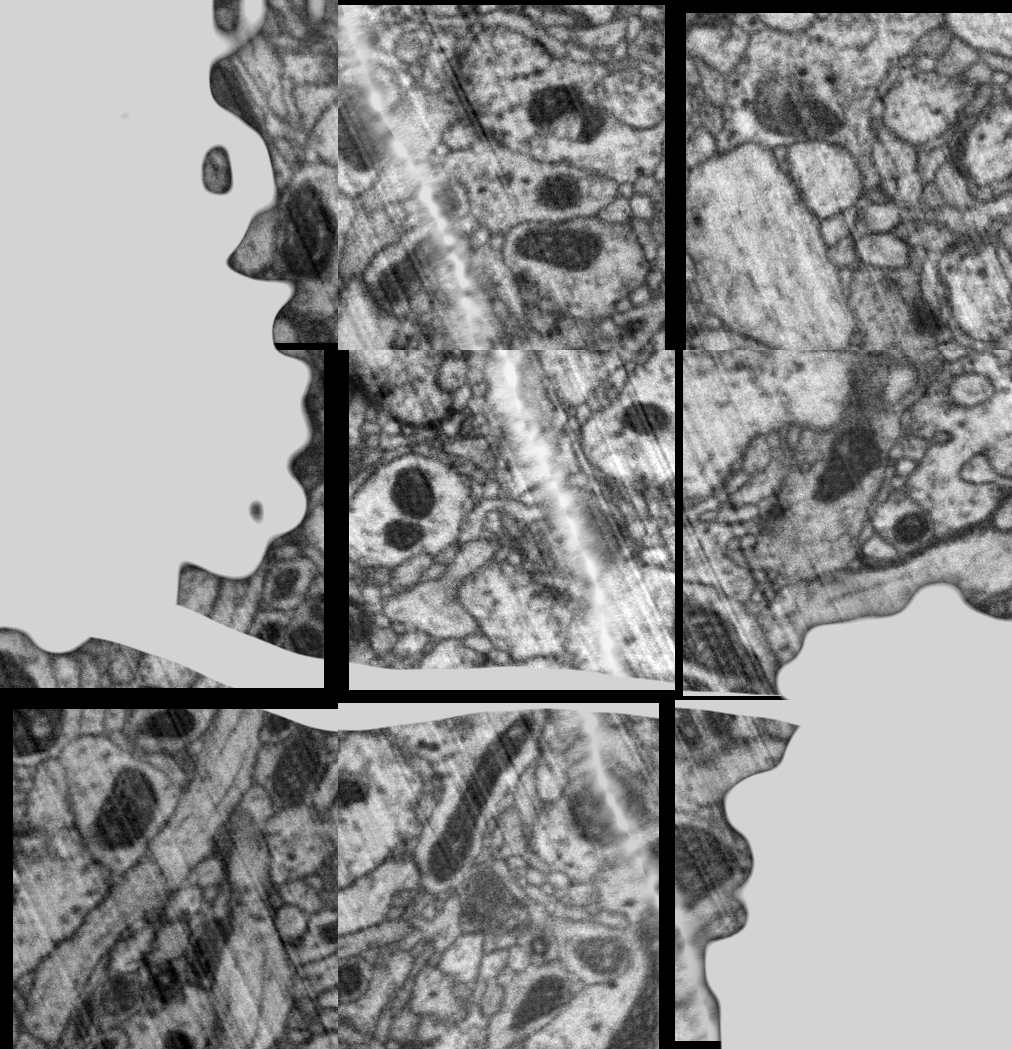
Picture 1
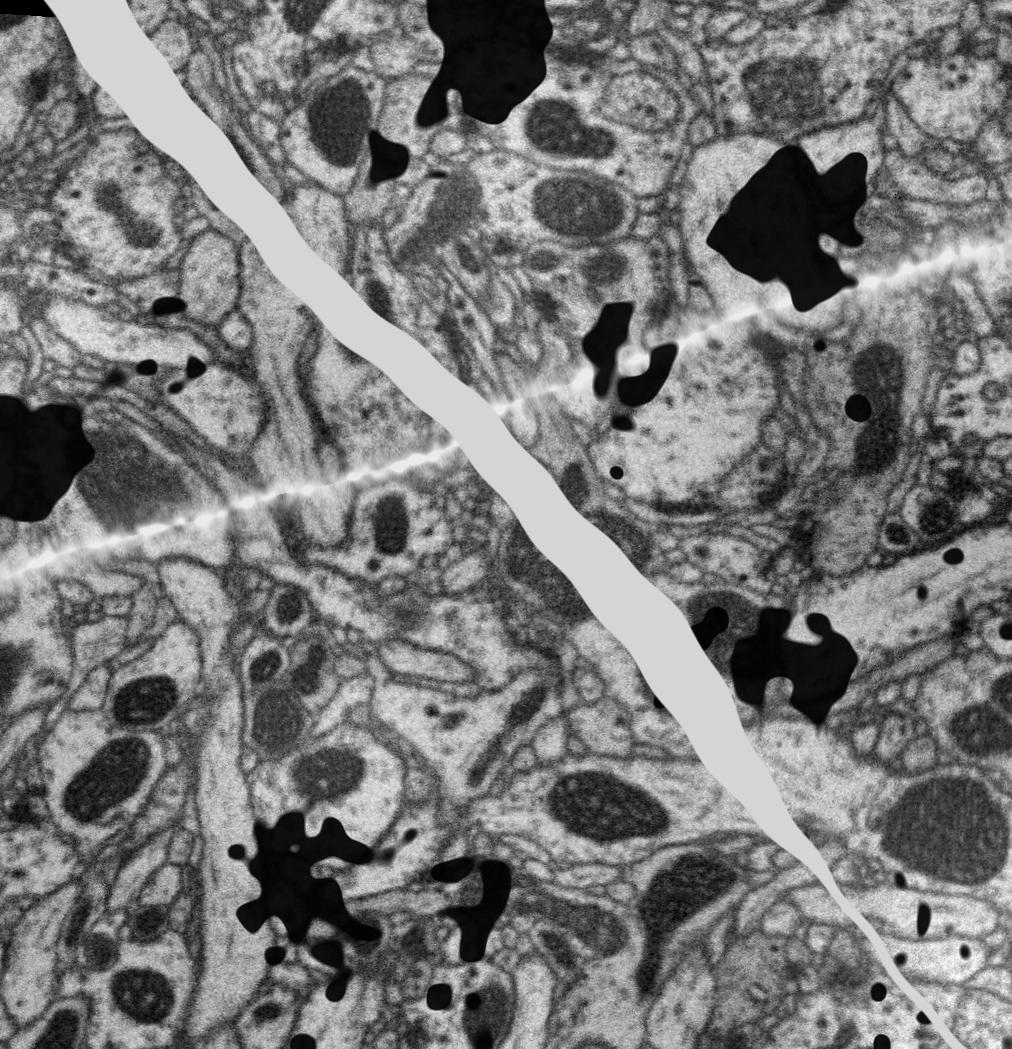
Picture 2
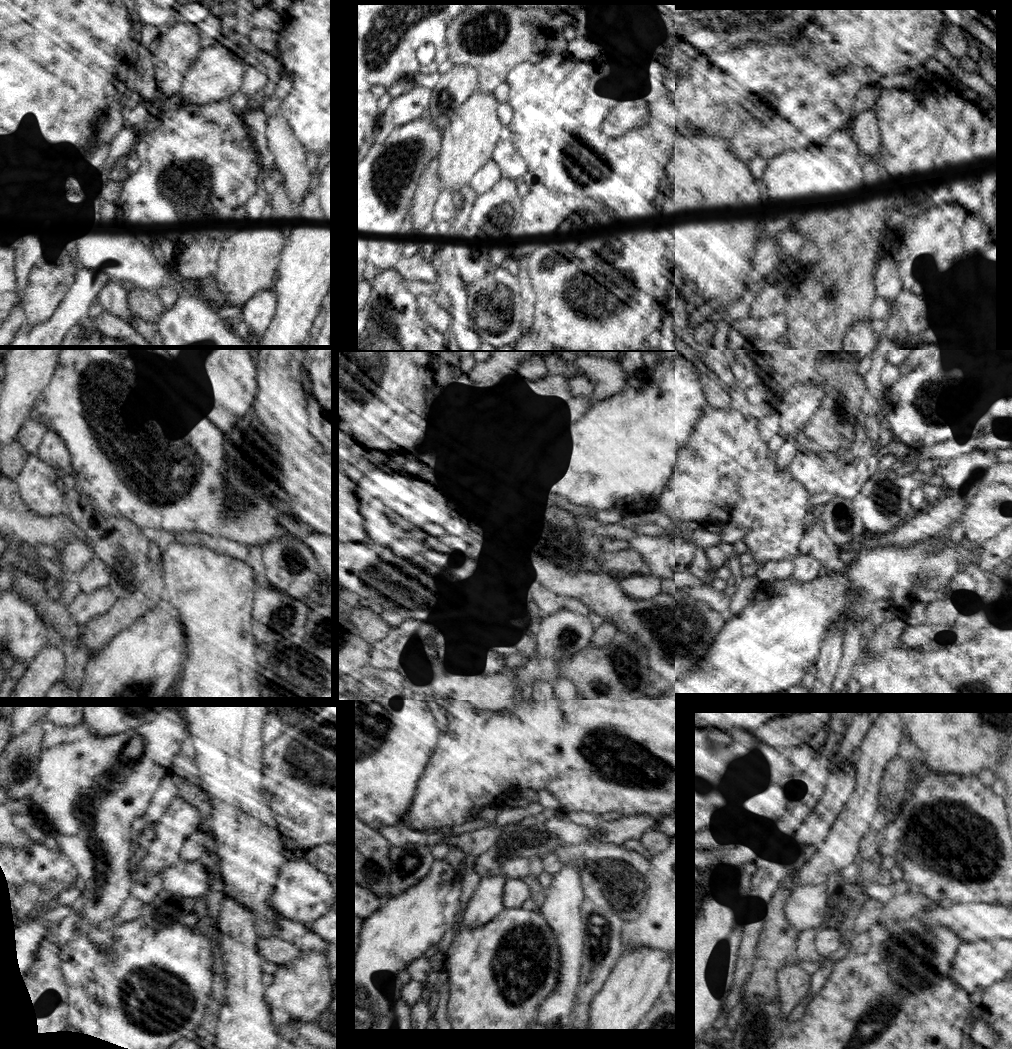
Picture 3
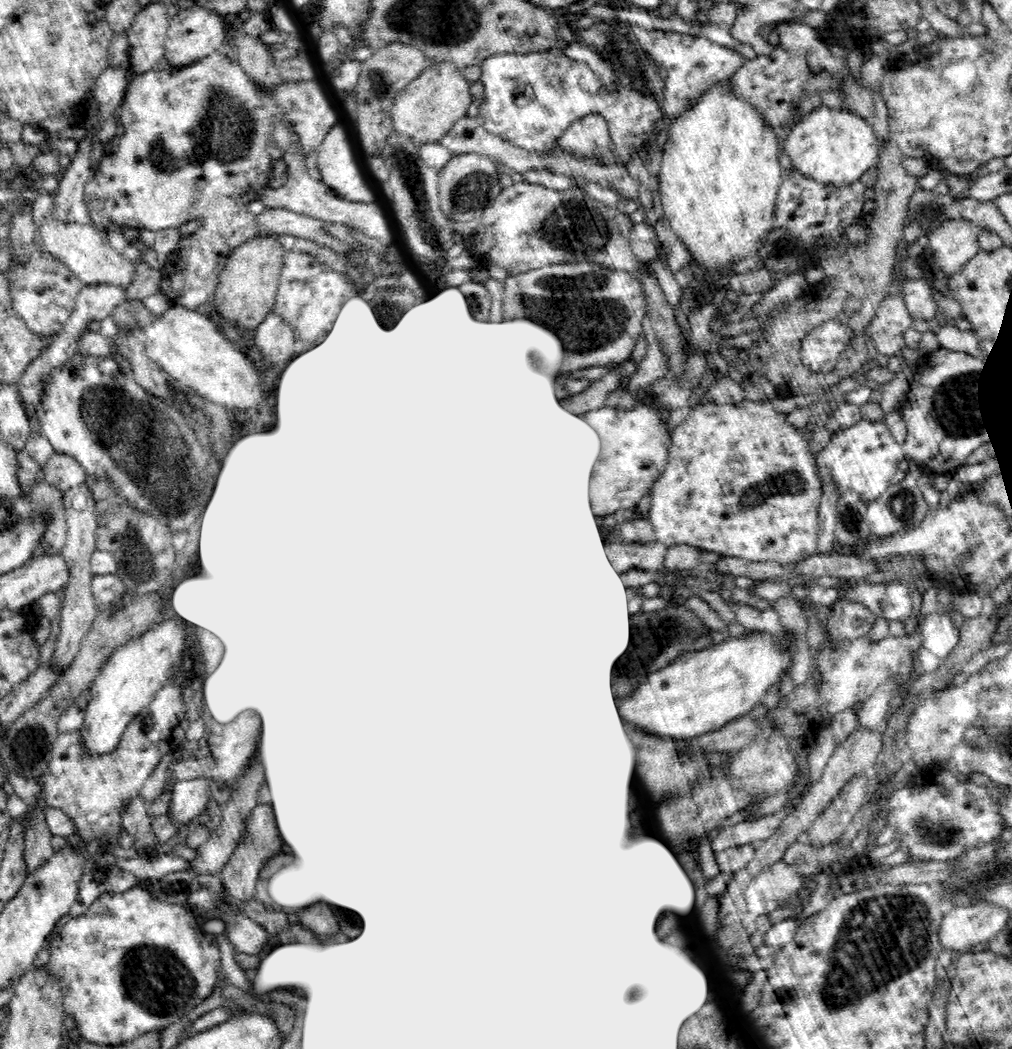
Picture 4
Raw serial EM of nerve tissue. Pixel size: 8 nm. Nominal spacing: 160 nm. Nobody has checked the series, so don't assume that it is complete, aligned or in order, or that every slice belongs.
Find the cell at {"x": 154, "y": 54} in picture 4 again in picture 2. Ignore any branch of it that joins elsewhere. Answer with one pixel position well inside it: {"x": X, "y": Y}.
{"x": 145, "y": 11}

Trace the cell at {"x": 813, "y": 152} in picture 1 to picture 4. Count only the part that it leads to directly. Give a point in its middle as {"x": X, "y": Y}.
{"x": 835, "y": 148}

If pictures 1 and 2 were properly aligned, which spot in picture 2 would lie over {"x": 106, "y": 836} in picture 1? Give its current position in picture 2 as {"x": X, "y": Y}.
{"x": 90, "y": 798}

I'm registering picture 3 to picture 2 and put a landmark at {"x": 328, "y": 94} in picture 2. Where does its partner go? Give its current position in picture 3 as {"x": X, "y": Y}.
{"x": 398, "y": 140}

